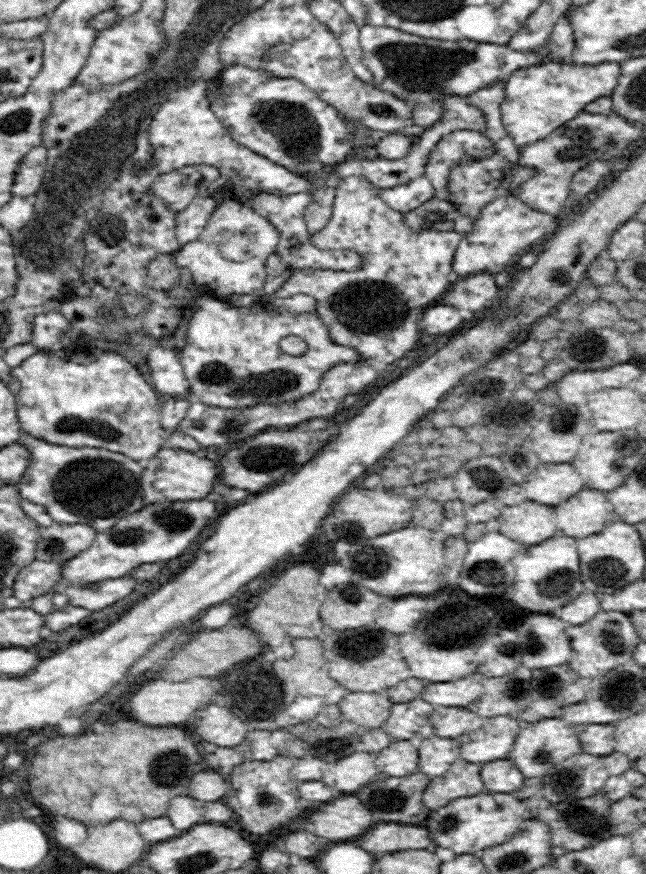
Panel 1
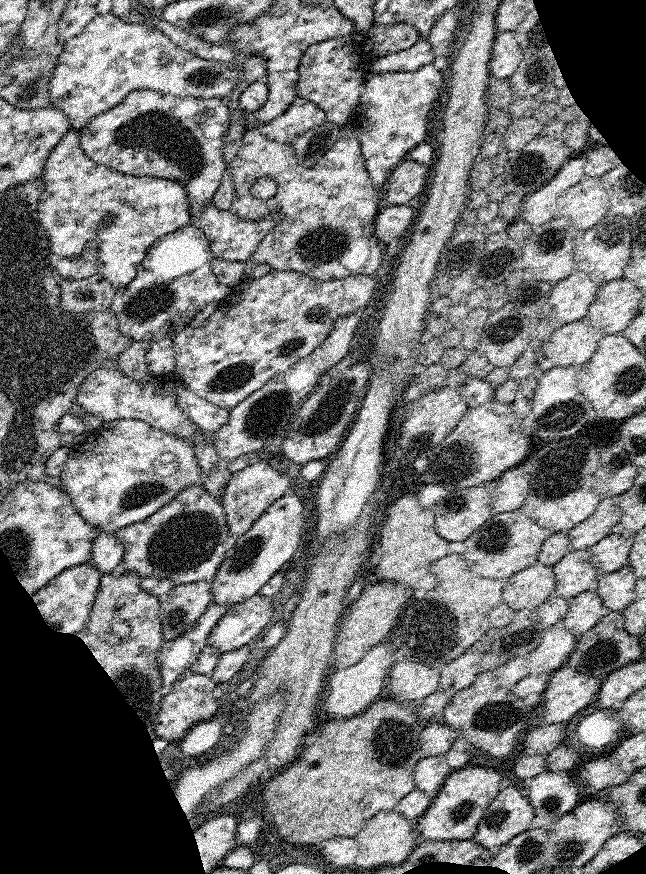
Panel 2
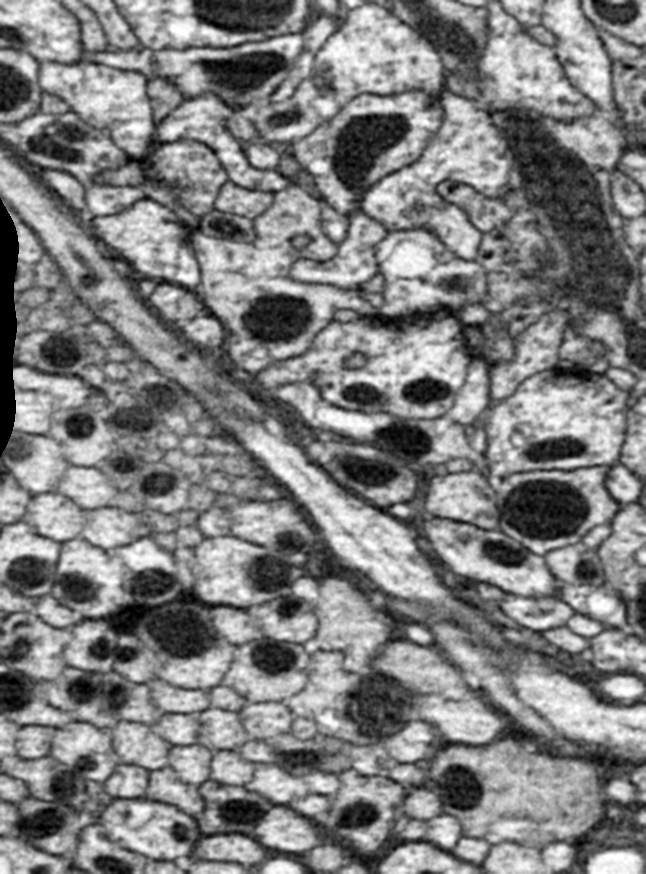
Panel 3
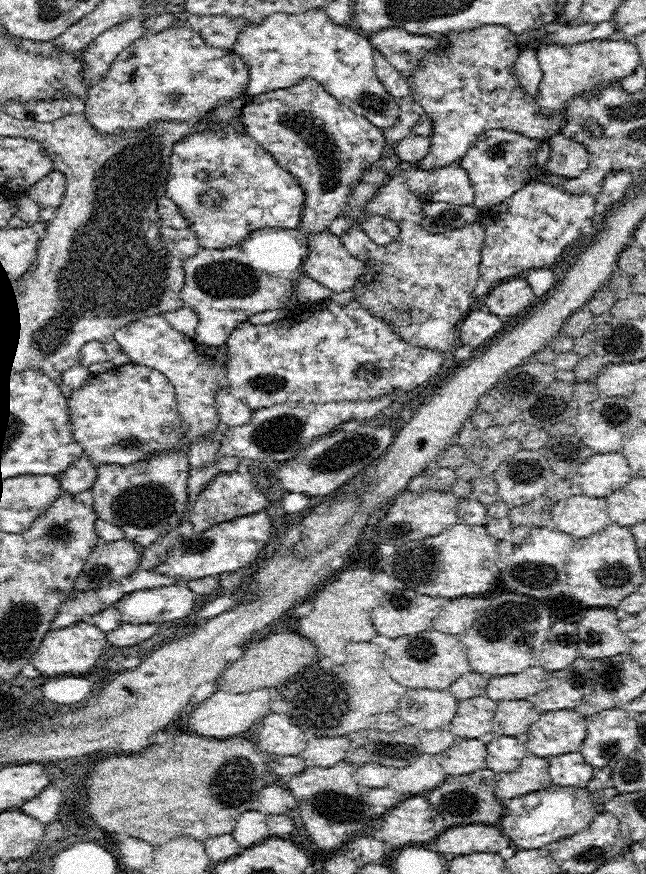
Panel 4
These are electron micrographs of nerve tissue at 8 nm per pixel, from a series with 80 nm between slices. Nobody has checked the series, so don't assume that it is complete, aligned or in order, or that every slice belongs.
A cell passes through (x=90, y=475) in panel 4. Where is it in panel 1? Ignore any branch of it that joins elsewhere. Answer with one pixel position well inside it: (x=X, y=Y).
(x=10, y=463)

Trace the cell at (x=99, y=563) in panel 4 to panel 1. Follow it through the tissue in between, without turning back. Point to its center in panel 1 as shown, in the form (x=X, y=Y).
(x=61, y=542)

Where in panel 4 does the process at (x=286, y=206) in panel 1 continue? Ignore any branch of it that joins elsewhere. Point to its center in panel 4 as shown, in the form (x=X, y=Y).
(x=329, y=263)

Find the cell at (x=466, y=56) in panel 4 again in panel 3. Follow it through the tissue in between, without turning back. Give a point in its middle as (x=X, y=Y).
(x=204, y=119)

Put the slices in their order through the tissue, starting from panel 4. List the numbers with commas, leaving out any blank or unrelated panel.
4, 2, 3, 1

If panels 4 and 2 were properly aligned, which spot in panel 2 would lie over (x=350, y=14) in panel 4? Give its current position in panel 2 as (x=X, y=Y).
(x=132, y=11)

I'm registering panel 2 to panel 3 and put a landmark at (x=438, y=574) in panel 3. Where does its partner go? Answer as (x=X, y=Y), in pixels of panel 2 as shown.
(x=308, y=546)

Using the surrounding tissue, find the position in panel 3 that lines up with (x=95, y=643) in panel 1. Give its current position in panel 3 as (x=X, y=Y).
(x=539, y=664)

